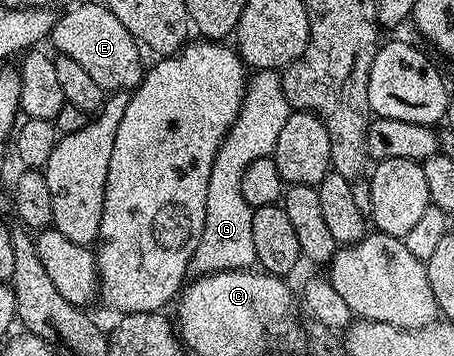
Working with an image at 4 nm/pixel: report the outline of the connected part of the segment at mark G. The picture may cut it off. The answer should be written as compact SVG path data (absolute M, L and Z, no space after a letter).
M254 71L246 85L246 95L234 124L226 130L226 135L218 146L212 161L212 173L208 177L208 201L204 213L204 233L200 233L200 245L192 253L189 274L194 277L250 269L258 262L256 244L252 241L252 217L254 208L244 201L240 193L240 177L252 161L273 156L280 129L288 121L291 105L284 97L282 76L278 71Z

